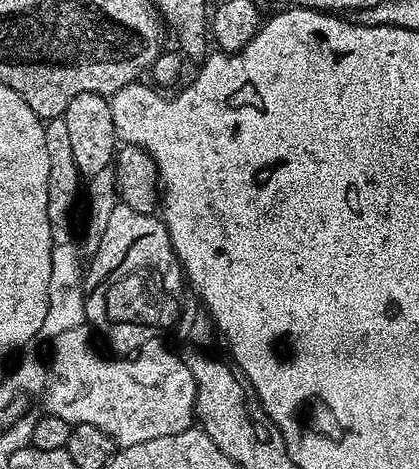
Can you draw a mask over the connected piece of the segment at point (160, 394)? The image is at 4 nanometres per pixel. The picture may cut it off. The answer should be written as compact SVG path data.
M78 325L72 329L60 328L59 334L50 342L51 365L49 361L49 372L45 377L45 394L47 393L46 412L65 419L72 427L76 425L101 427L101 431L105 431L105 435L112 437L116 446L119 447L145 443L149 439L161 439L161 435L177 435L181 431L192 428L193 422L196 420L195 396L197 395L197 387L193 379L193 371L189 371L189 367L185 367L182 356L180 356L178 352L170 353L170 351L162 345L164 342L156 339L145 342L134 355L106 355L107 357L102 357L102 355L95 350L95 345L91 342L91 337L93 338L93 333L90 328Z

